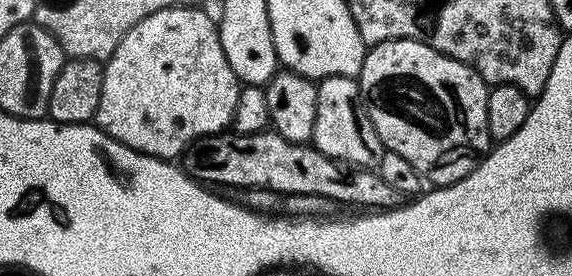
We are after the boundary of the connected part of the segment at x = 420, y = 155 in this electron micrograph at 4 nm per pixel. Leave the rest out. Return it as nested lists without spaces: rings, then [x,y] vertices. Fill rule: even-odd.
[[[396,37],[393,41],[380,41],[366,52],[359,78],[361,97],[365,101],[365,110],[379,135],[381,145],[391,151],[401,153],[411,167],[423,174],[426,182],[437,187],[444,187],[450,182],[466,177],[481,158],[491,148],[491,138],[487,127],[487,99],[490,86],[469,65],[451,59],[422,41],[414,41],[411,37]],[[404,121],[413,121],[417,129],[437,129],[433,141],[428,141],[423,134],[401,134],[397,125]]]

